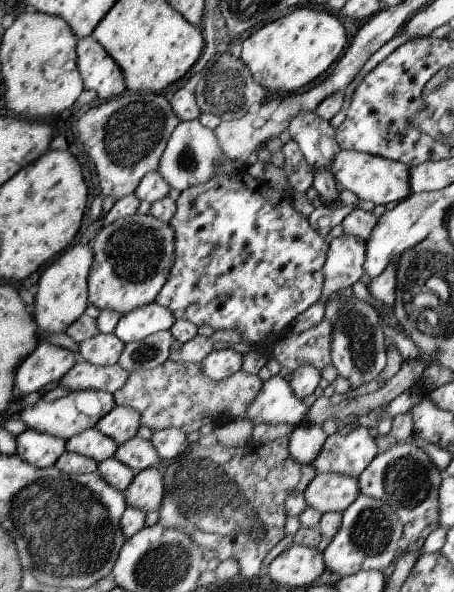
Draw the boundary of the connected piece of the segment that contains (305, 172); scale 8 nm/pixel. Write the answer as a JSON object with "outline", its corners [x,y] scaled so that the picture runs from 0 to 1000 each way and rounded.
{"outline":[[[641,236],[626,245],[621,258],[626,267],[621,285],[632,294],[641,319],[645,324],[674,326],[689,311],[689,284],[678,279],[650,238]]]}

